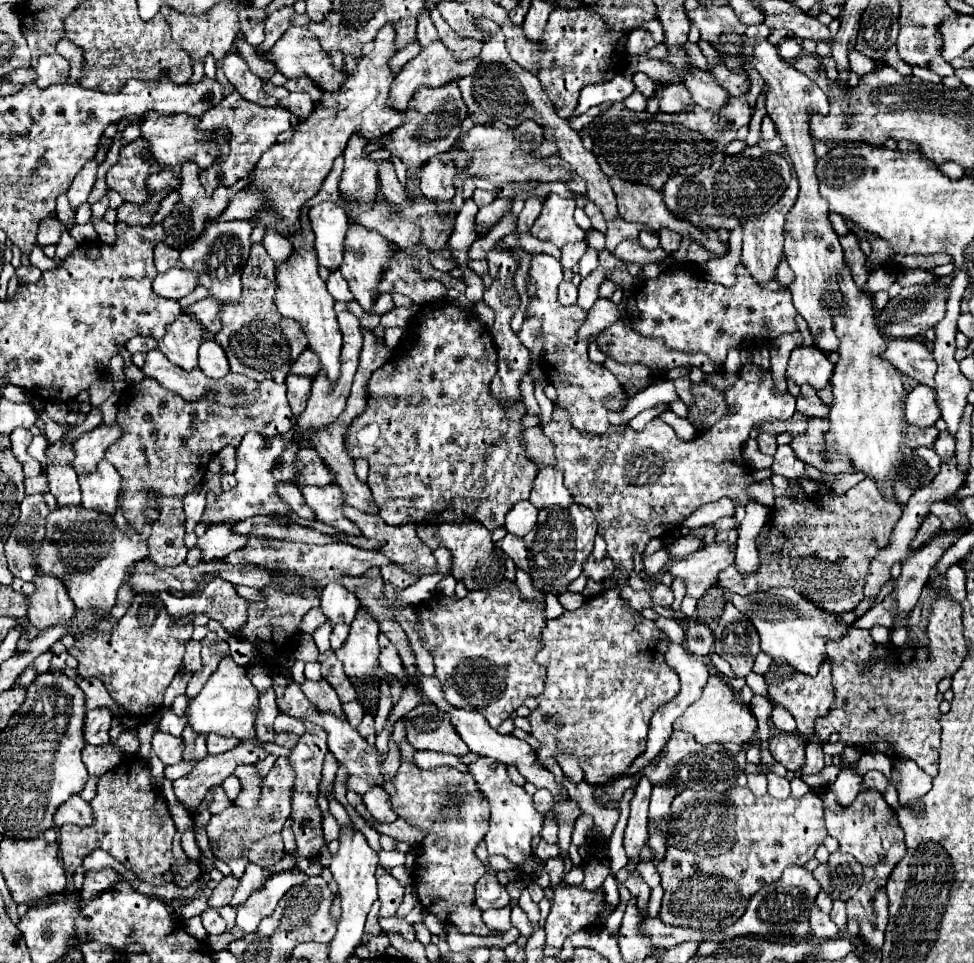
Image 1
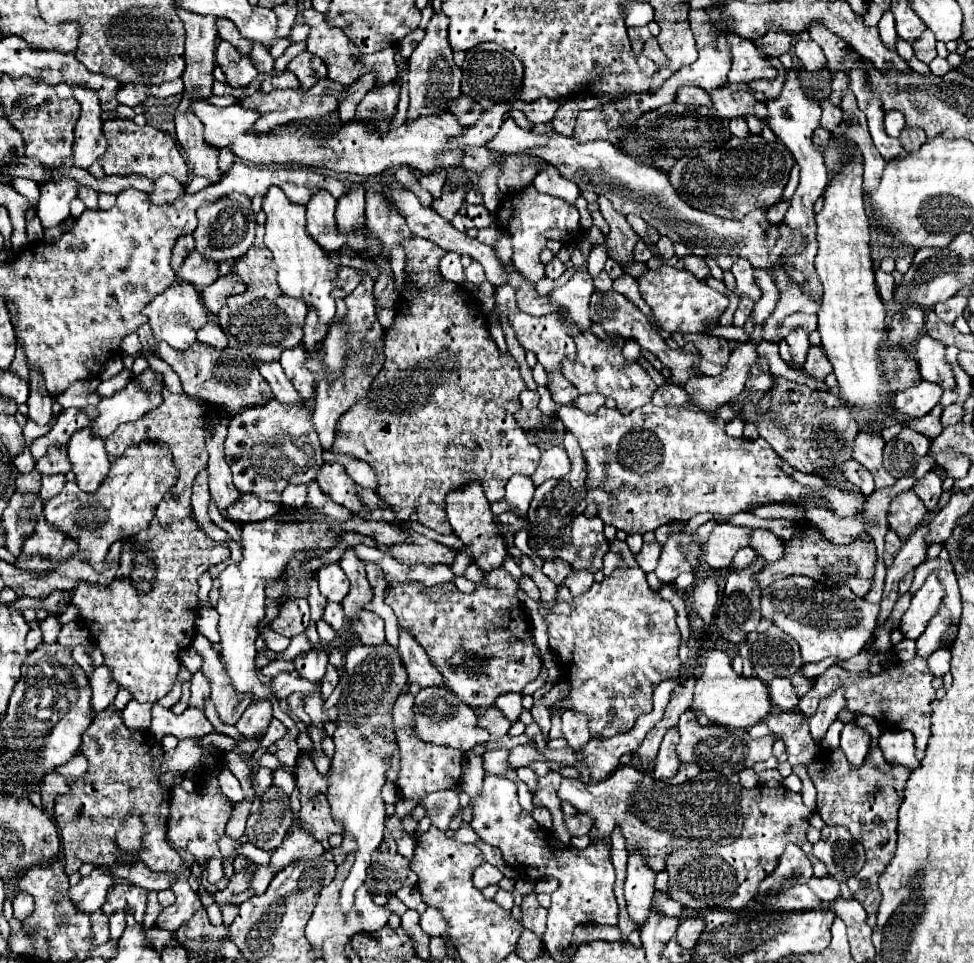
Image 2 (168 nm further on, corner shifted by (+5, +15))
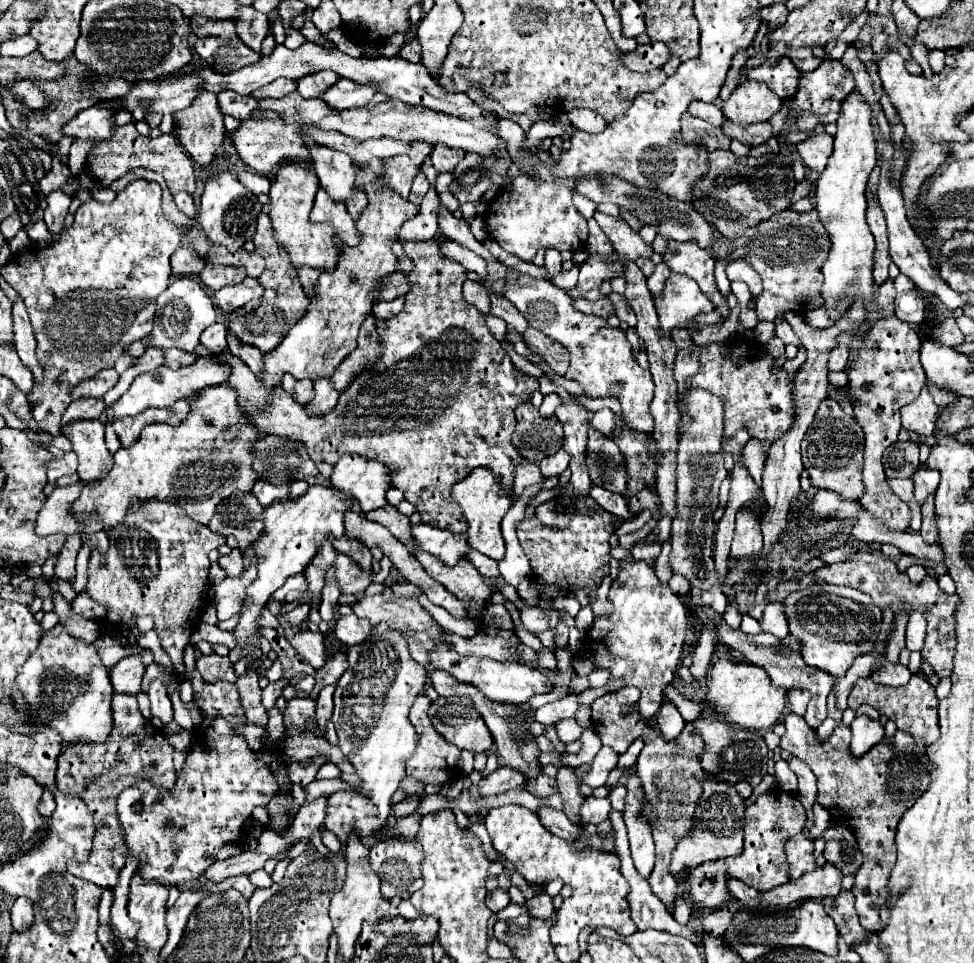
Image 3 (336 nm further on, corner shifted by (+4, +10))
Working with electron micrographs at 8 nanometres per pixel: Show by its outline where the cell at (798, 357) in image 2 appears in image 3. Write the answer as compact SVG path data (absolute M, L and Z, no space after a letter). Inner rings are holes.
M776 318L776 336L784 342L784 344L794 344L794 346L802 346L800 338L794 334L792 326L784 320L784 318Z

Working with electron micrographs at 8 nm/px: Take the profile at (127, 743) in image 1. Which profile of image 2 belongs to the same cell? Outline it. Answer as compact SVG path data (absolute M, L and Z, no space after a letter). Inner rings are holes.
M131 699L123 709L123 719L129 729L147 729L151 723L151 703L139 703Z

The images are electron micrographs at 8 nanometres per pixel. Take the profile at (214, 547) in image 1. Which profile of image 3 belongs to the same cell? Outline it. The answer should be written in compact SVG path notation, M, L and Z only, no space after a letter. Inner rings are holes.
M256 482L252 488L252 494L256 494L258 502L268 508L272 502L284 502L288 498L288 486L272 486L268 482Z

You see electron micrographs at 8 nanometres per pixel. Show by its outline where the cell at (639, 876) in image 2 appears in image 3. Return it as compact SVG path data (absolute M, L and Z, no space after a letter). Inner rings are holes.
M636 774L628 778L628 796L626 796L626 810L624 810L624 822L628 828L628 840L630 840L630 852L634 866L642 878L648 878L654 868L654 840L652 830L644 818L640 820L640 798L644 796L644 790L640 786L640 780Z

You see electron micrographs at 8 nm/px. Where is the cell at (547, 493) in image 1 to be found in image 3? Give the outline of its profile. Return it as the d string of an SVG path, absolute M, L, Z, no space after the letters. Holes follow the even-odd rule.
M558 450L554 456L548 456L540 462L540 470L546 478L562 476L562 472L568 468L568 464L570 464L570 456L564 450Z

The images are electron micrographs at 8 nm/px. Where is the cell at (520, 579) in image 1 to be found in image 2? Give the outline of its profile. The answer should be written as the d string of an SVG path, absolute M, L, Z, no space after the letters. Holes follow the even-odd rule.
M523 577L521 581L519 581L519 587L531 597L531 599L535 599L535 601L541 601L541 593L539 593L539 589L537 589L537 585L529 579L529 577Z

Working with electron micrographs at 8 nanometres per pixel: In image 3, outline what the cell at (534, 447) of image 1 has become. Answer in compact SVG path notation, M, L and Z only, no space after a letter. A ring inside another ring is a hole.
M526 402L516 408L516 432L512 436L520 454L538 464L542 458L556 454L562 448L562 426L552 418L542 418L538 410Z

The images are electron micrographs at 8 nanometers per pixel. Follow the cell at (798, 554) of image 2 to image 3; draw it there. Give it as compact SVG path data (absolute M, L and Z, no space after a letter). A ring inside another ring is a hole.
M856 550L854 556L850 556L848 560L832 564L832 566L826 564L826 566L814 570L814 574L808 574L800 580L780 580L780 584L774 590L768 590L766 598L768 598L768 602L782 602L790 592L796 592L796 590L810 586L810 584L816 584L816 582L818 584L844 584L844 586L856 588L856 590L872 596L876 606L880 606L880 608L892 606L894 612L898 612L898 610L908 610L908 612L920 610L920 612L924 612L926 622L928 622L928 634L926 634L926 644L922 648L922 658L934 668L936 676L940 680L950 678L952 658L954 658L954 648L956 648L954 610L956 610L956 604L958 604L958 594L948 596L946 592L942 592L938 588L936 578L926 576L920 584L912 584L910 578L896 568L894 560L882 556L880 552Z

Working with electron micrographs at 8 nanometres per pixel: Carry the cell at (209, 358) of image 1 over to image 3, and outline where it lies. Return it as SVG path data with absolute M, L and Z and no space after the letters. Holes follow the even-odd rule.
M216 322L216 324L208 326L208 328L202 332L200 344L202 344L202 346L208 346L208 350L212 350L212 352L226 350L226 346L228 346L226 334L228 334L228 332L226 332L226 326L220 324L220 322Z

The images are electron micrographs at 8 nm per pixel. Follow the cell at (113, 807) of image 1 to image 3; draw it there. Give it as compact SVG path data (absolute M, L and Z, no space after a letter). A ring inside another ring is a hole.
M118 694L118 718L114 718L112 732L104 744L84 744L68 746L64 754L58 756L56 788L62 794L76 794L92 810L96 834L94 846L88 856L88 862L70 862L68 872L82 880L94 882L102 888L114 888L118 874L124 864L124 842L120 838L120 822L116 818L116 800L118 796L138 782L140 774L146 774L156 786L172 790L176 784L174 772L174 748L166 742L164 734L154 730L154 726L142 718L138 710L136 696Z

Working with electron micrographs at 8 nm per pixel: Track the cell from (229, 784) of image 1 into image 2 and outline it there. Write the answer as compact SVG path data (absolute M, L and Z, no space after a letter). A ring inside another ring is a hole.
M225 771L219 775L219 785L221 785L221 791L235 803L243 801L245 799L245 793L237 781L237 777L231 773L231 771Z

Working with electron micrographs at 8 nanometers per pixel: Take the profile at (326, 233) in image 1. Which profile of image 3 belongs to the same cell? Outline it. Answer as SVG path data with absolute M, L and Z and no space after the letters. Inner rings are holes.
M320 188L316 194L316 202L314 202L310 220L330 224L342 244L354 246L358 242L358 230L354 226L352 216L346 210L346 206L342 202L332 202L332 198L328 198L324 188Z

